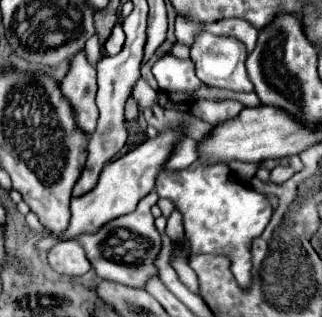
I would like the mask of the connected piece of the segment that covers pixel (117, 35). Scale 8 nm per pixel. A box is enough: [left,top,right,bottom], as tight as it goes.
[104,25,124,55]

